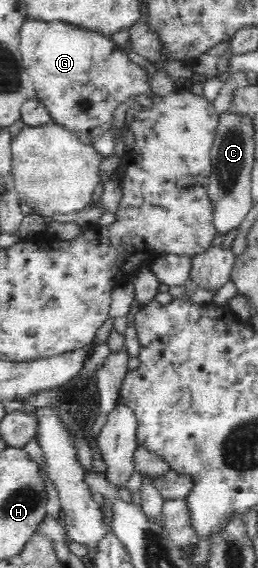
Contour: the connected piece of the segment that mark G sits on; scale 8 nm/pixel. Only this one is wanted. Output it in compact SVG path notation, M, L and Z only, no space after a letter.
M27 19L19 31L23 67L32 78L36 97L48 108L52 123L63 126L80 142L91 145L101 137L112 121L112 109L120 103L120 97L146 93L149 86L149 73L130 60L125 48L115 47L114 42L105 35L72 26L66 22L44 22Z

